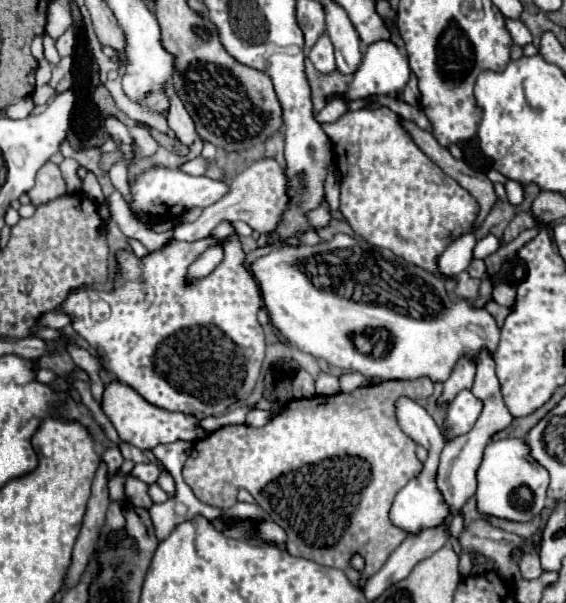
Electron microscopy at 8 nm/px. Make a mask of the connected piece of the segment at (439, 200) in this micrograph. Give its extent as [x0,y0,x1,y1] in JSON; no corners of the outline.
[322,108,478,292]

